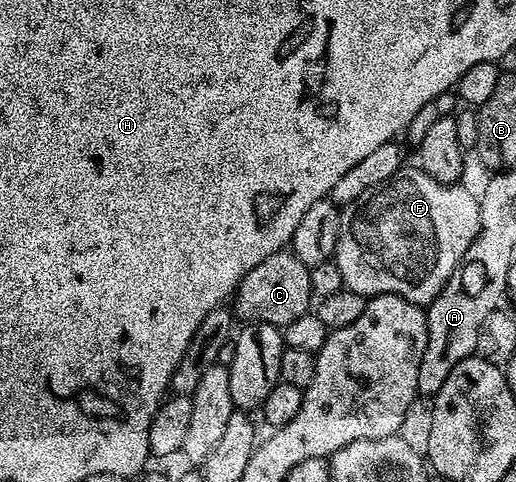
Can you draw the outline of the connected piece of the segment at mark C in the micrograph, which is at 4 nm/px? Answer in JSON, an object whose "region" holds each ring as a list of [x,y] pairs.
{"region":[[[287,249],[274,252],[266,256],[266,260],[258,264],[258,268],[250,268],[250,272],[246,272],[236,289],[235,302],[234,314],[237,319],[244,318],[245,323],[265,322],[282,328],[290,324],[290,320],[298,320],[298,316],[309,313],[314,302],[312,271]]]}

